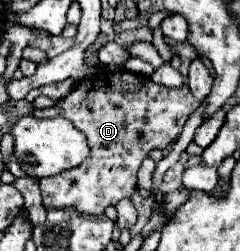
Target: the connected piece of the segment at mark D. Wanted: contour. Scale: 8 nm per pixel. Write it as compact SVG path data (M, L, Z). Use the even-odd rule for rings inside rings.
M134 76L132 88L130 88L130 80L128 80L128 92L112 90L106 82L98 84L98 80L88 78L88 80L78 82L76 88L66 98L62 98L54 108L34 110L36 118L62 116L62 118L70 120L80 132L86 134L88 146L92 150L92 156L86 162L82 162L78 168L72 168L58 176L48 176L48 178L40 180L44 208L74 208L82 214L98 216L98 214L104 214L106 206L116 206L122 198L130 198L136 192L136 172L138 172L142 160L154 148L160 148L160 150L168 148L180 136L188 116L198 106L200 106L200 102L190 94L186 84L182 84L180 88L168 88L162 84L154 84L146 76Z

